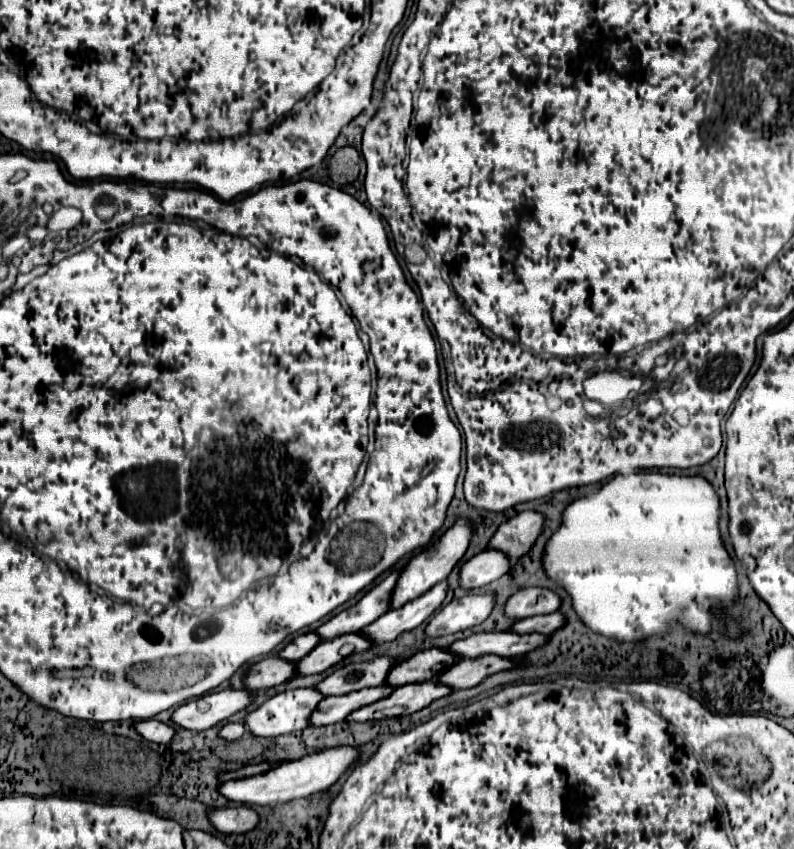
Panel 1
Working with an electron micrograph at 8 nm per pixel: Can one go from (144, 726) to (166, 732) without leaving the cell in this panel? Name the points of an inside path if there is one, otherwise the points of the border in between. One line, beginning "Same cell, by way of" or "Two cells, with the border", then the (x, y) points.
Same cell, by way of (161, 733)

